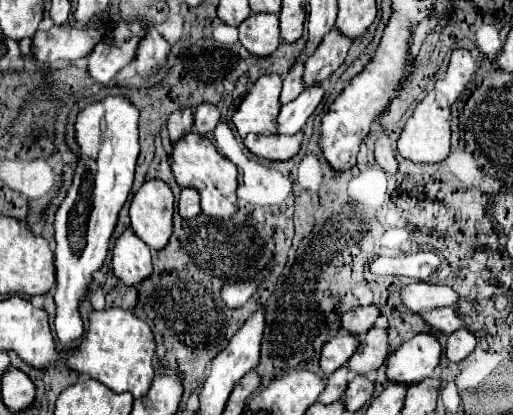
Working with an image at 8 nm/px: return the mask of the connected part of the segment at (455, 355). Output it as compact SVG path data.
M458 328L446 340L446 358L450 362L460 362L474 350L474 346L476 338L472 336L472 332L468 332L466 328Z

